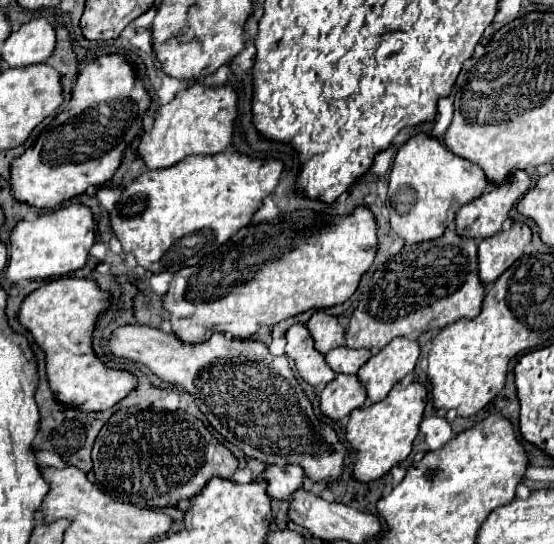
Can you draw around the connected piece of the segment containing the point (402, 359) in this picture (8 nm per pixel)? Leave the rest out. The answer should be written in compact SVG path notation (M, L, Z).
M398 337L372 355L356 373L366 387L368 399L382 401L394 383L402 381L414 371L420 357L420 345L414 339Z

